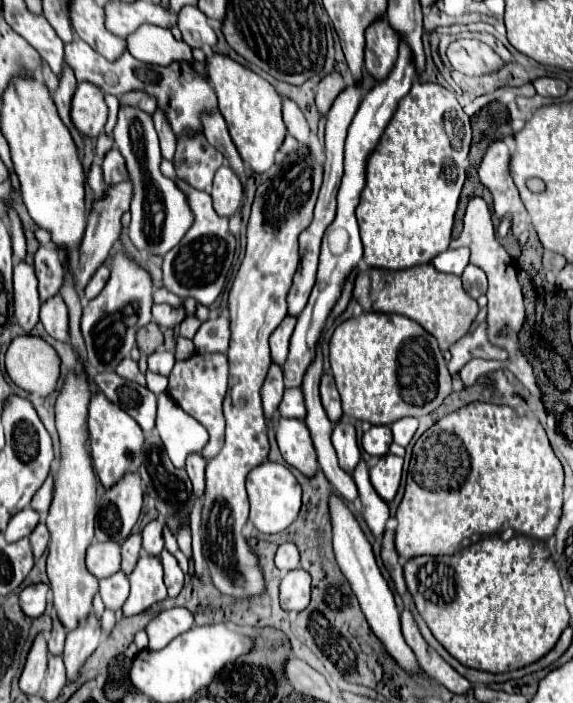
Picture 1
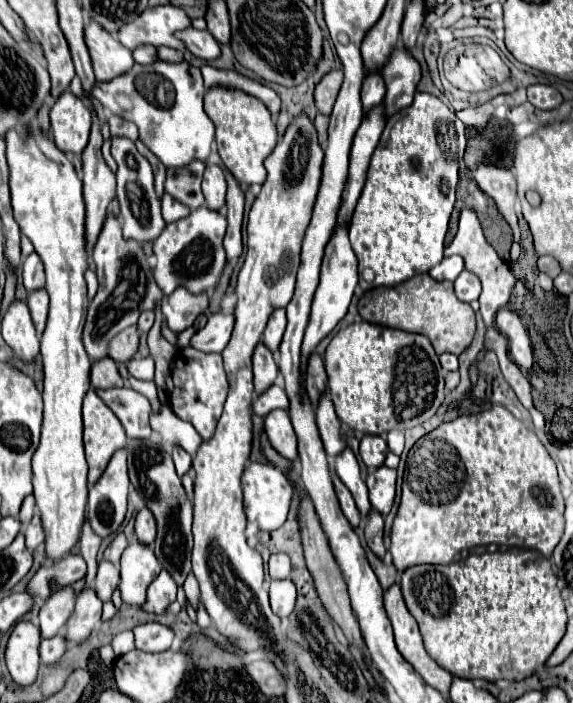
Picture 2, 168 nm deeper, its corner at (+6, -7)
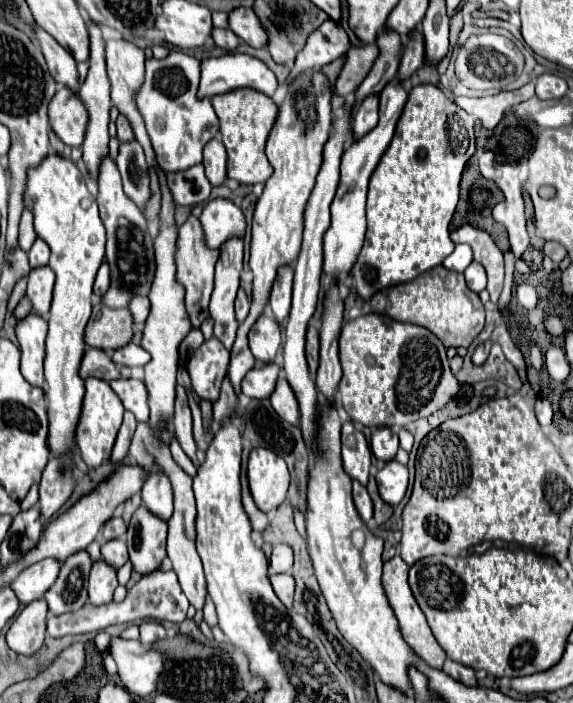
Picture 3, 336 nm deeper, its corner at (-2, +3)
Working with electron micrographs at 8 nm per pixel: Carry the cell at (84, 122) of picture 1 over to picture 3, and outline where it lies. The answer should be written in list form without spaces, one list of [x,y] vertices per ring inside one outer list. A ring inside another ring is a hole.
[[[61,84],[49,106],[49,126],[67,146],[79,148],[85,140],[87,124],[89,112],[83,100],[71,88]]]

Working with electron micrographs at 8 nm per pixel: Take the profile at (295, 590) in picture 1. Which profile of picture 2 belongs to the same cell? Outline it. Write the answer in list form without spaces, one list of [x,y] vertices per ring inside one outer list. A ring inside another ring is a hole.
[[[271,580],[269,600],[271,600],[271,608],[277,616],[281,616],[281,618],[289,616],[295,608],[295,598],[297,598],[297,590],[291,580]]]

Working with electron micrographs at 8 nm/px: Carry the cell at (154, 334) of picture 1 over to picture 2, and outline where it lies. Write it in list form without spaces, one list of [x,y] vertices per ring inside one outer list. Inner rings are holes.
[[[135,326],[119,332],[113,340],[111,340],[111,354],[109,358],[113,358],[115,362],[127,362],[137,354],[139,348],[139,330]]]

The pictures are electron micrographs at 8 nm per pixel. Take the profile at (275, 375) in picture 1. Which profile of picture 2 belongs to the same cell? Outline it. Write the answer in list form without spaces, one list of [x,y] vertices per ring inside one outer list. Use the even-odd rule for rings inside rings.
[[[259,342],[259,346],[255,348],[253,354],[253,376],[255,376],[255,394],[265,392],[277,378],[279,370],[277,364],[273,360],[271,350],[267,350],[267,346],[263,346],[263,342]]]

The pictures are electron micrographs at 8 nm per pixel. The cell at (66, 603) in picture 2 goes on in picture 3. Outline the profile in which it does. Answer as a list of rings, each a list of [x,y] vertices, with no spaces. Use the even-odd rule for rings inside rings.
[[[77,552],[75,556],[69,556],[59,572],[59,580],[47,590],[47,606],[51,616],[61,616],[67,612],[75,612],[85,606],[87,602],[87,576],[91,570],[91,558],[89,554]]]

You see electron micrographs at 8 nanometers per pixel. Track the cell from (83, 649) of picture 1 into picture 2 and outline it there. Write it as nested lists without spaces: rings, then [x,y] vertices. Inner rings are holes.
[[[85,586],[85,590],[77,594],[75,610],[65,628],[65,638],[69,644],[79,644],[91,634],[95,624],[101,622],[101,606],[103,602],[95,594],[93,586]]]

